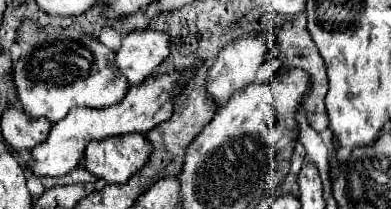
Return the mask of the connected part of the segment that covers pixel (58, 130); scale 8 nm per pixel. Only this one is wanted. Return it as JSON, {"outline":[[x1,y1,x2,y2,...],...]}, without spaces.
{"outline":[[190,69,174,71,170,75,162,77,148,77,144,83,130,87,126,97,108,107,108,109,84,109,76,107,68,117,58,121,48,139,32,149,32,157,28,161,28,169,34,177,62,177,74,171,84,157,84,149,90,141,102,141,108,137,124,135,124,133,148,133,156,123,164,121,168,115,172,115,172,95,178,93,178,87,184,85,186,77,190,75]]}

